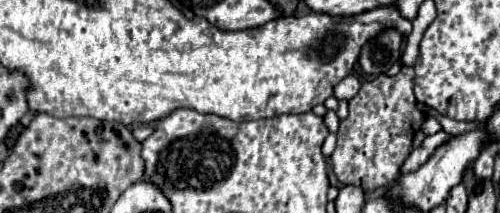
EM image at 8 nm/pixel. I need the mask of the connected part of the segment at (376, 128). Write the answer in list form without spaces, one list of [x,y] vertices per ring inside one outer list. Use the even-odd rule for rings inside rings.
[[[402,67],[396,77],[386,77],[378,75],[372,81],[362,83],[358,95],[350,99],[350,115],[348,119],[340,121],[338,129],[338,145],[332,153],[332,169],[342,185],[358,185],[364,191],[374,191],[398,177],[398,169],[404,163],[404,159],[412,151],[412,137],[420,129],[422,121],[426,119],[426,113],[422,113],[416,107],[416,97],[412,93],[414,87],[414,69],[412,67]]]

